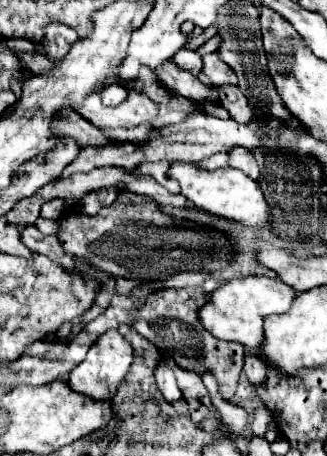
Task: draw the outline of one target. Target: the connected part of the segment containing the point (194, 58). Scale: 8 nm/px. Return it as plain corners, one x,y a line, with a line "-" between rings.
181,48
181,50
177,50
177,54
171,58
171,62
173,62
175,66
179,66
181,70
191,72
191,74
195,74
195,76
201,72
201,56
199,56
195,50

